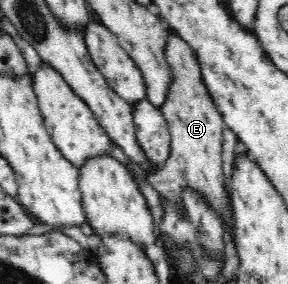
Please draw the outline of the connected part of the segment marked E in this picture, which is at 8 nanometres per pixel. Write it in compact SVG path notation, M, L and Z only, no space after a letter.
M170 27L165 30L164 61L168 65L168 90L164 102L160 106L171 134L171 153L165 162L162 172L148 175L138 172L138 178L143 179L161 196L172 200L182 200L182 188L189 184L199 188L213 206L232 226L232 211L227 210L226 193L223 182L222 130L226 127L223 114L217 109L210 91L203 81L201 62L196 51L178 33Z

